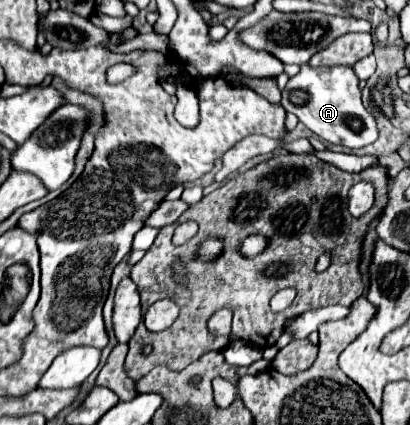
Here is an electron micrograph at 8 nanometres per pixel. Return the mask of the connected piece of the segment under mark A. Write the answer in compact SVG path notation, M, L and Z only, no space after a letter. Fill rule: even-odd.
M304 64L300 74L288 80L282 92L282 106L286 112L296 114L298 120L322 140L346 148L362 148L372 144L378 138L378 126L374 116L364 108L360 96L362 94L358 88L358 78L352 68L346 66L312 68Z

